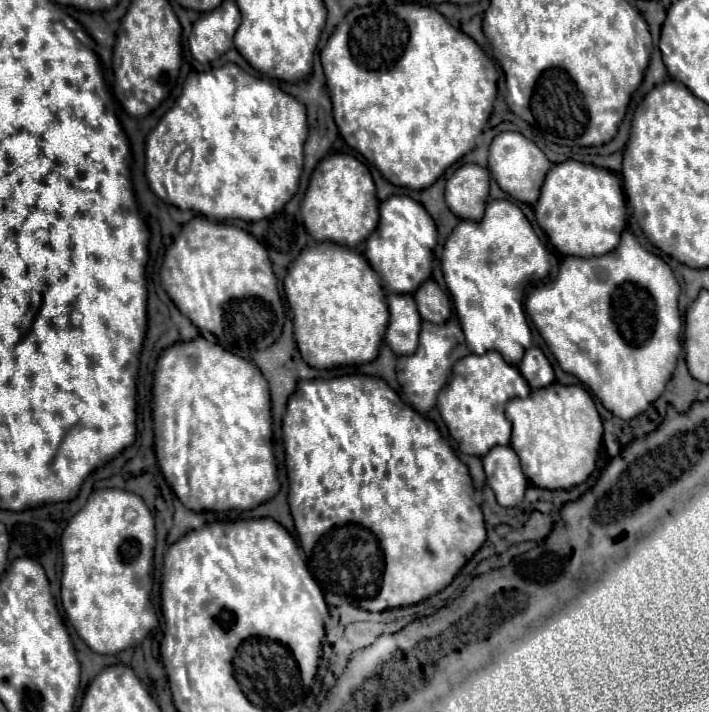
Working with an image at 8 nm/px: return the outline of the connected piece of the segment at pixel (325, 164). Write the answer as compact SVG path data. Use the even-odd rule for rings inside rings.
M350 154L322 158L310 176L300 214L314 240L330 240L348 248L358 246L378 224L378 198L370 170Z

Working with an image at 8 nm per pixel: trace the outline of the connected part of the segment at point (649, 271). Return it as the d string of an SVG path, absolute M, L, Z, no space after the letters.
M624 230L618 248L610 254L594 258L564 258L556 280L534 288L526 300L526 312L550 346L560 368L586 384L614 416L632 420L646 412L648 406L664 392L666 382L672 378L676 368L676 358L680 354L678 336L682 328L678 296L680 286L666 262L644 250L634 234Z

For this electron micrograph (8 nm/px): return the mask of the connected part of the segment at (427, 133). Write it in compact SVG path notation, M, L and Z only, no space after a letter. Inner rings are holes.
M412 2L390 4L390 6L374 4L374 6L362 6L362 8L350 10L344 16L344 20L336 26L334 34L328 38L326 46L320 52L320 60L322 60L322 68L326 74L326 86L332 98L332 106L334 106L334 120L336 120L336 126L344 142L350 148L358 150L368 162L372 162L394 186L404 186L412 190L424 190L432 186L446 172L446 168L450 168L454 162L458 162L462 156L466 156L468 152L476 148L476 138L482 134L482 128L488 122L492 114L492 104L496 100L496 80L498 80L496 64L490 62L484 50L468 34L454 28L438 10L430 6L422 6L422 4L412 4Z

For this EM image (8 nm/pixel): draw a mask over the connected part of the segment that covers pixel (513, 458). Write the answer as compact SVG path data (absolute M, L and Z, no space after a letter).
M496 446L484 458L486 482L494 490L500 506L518 506L528 488L528 480L520 470L520 460L510 446Z

